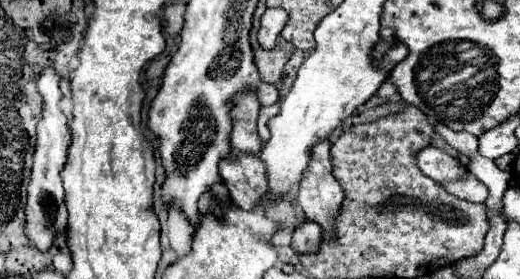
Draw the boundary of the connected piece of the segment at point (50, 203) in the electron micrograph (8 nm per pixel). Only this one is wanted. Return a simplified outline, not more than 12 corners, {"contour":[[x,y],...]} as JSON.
{"contour":[[53,69],[37,87],[37,125],[25,235],[39,251],[67,229],[61,171],[71,143]]}

